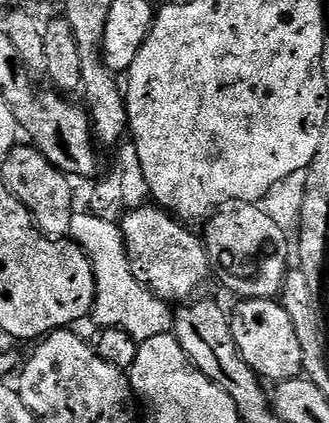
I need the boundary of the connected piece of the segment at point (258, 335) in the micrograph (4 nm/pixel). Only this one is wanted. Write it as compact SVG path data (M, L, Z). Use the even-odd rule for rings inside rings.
M250 297L236 302L237 310L231 313L231 331L239 355L266 382L296 381L303 373L303 347L299 347L299 335L295 335L295 323L281 306L280 300L272 297Z

